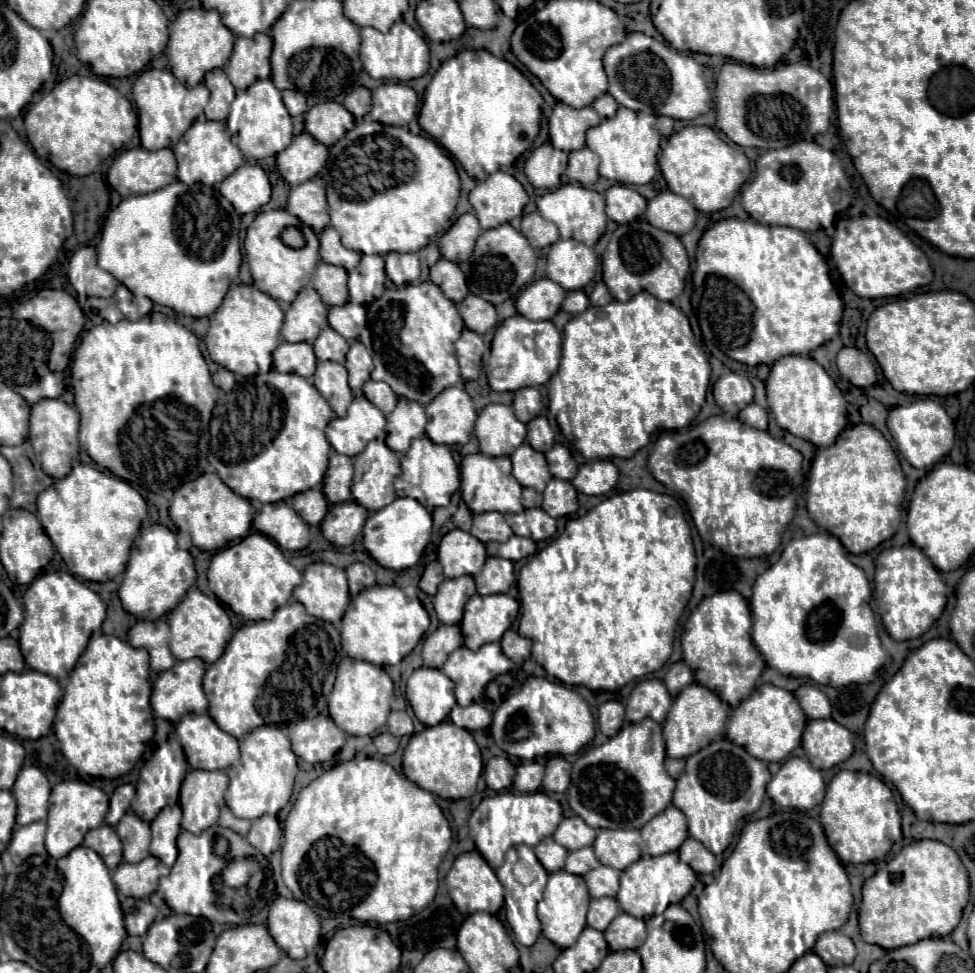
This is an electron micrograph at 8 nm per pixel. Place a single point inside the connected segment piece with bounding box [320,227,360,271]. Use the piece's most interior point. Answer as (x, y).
(332, 251)

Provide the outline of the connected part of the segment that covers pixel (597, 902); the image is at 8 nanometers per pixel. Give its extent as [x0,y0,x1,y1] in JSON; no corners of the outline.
[588,899,618,931]

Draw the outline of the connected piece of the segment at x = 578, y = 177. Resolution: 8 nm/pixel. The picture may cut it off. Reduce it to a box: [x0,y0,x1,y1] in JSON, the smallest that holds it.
[566,147,600,185]

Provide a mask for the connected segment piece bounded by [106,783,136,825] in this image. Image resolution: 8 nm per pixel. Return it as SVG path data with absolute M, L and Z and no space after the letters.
M130 783L116 787L116 791L110 797L110 809L106 813L108 825L116 825L120 821L120 817L130 809L134 795L136 795L136 791L134 791L134 785L130 785Z

